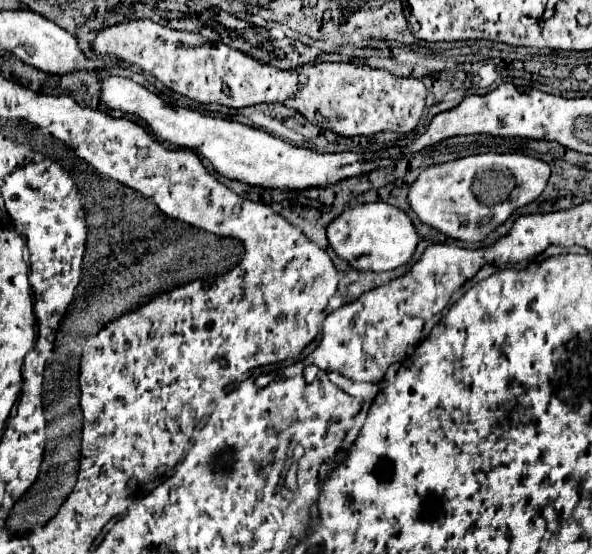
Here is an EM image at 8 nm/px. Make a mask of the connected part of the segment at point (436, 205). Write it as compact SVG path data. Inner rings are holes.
M476 154L426 168L410 186L408 202L424 224L464 242L480 242L518 208L534 202L550 178L550 166L526 154Z

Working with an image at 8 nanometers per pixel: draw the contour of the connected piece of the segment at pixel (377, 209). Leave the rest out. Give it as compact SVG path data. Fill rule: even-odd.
M374 202L374 204L362 204L356 208L346 210L342 216L338 216L328 226L328 240L330 246L336 250L336 254L350 262L356 270L394 270L406 262L410 262L420 236L416 226L412 224L412 218L386 202Z

